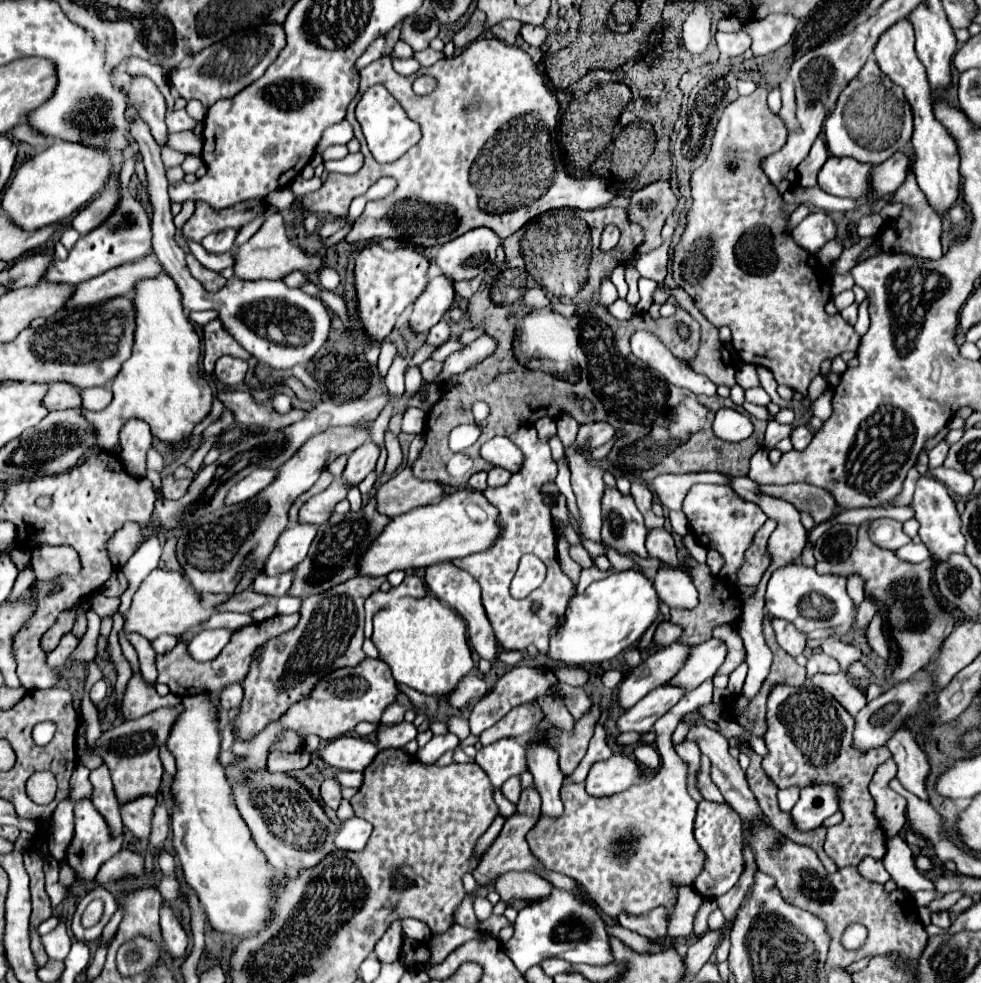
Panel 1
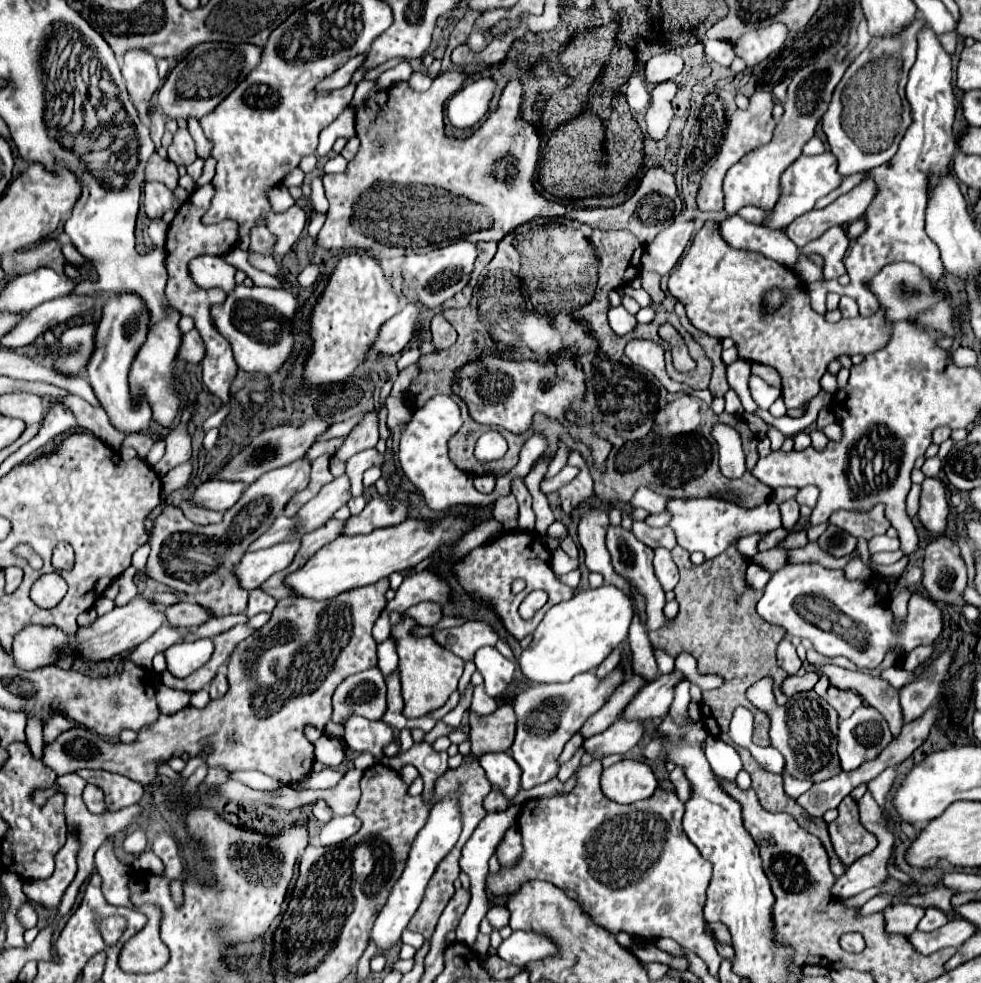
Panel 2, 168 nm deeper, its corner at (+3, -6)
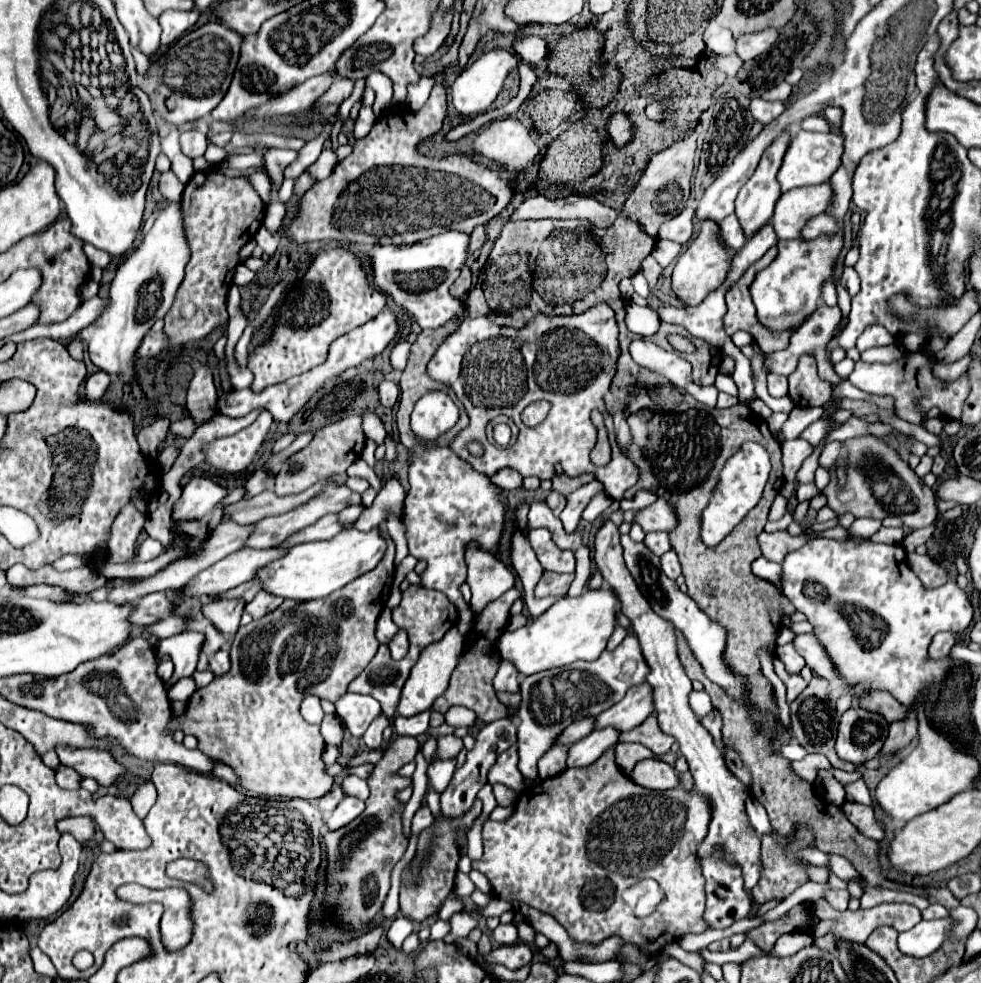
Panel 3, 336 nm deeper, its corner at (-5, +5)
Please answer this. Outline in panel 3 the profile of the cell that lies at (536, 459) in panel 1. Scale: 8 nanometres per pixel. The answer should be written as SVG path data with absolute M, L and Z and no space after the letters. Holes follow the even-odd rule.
M543 571L543 577L539 579L539 583L535 585L535 597L563 597L569 591L569 583L573 583L573 573L565 575L565 573L549 573Z

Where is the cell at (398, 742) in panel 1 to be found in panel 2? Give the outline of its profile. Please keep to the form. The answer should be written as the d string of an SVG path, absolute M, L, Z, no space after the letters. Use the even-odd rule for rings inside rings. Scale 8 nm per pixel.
M349 716L341 724L345 728L343 742L355 752L371 752L375 758L383 758L383 748L393 742L391 726L383 720L367 720L363 716Z

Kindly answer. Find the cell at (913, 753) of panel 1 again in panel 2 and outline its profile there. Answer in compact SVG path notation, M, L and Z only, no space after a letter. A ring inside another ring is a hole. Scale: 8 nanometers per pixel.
M815 664L821 676L829 678L829 684L839 690L849 690L865 698L865 704L877 708L883 718L887 720L893 736L899 736L903 722L901 722L901 706L899 706L899 692L881 678L871 678L865 672L853 672L835 664Z

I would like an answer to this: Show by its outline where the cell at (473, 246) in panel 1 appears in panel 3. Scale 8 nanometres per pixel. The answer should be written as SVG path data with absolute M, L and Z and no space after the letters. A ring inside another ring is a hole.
M445 231L415 245L383 245L369 251L369 255L375 287L413 313L421 329L441 327L461 313L461 303L449 295L449 287L461 275L461 269L469 259L469 235L461 231Z

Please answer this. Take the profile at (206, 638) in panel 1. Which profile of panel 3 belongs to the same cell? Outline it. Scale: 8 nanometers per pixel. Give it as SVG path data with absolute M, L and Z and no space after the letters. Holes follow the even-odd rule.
M183 631L179 635L161 639L157 643L157 653L169 655L175 665L173 677L165 683L165 687L171 687L181 677L193 675L193 671L197 667L199 653L203 649L203 643L205 643L205 635L199 631Z

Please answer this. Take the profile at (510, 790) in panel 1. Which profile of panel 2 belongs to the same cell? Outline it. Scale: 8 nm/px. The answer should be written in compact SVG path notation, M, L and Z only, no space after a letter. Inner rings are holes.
M491 790L485 796L485 800L483 800L483 808L487 812L503 812L507 808L507 802L505 802L505 798L501 798L501 794L497 794L495 790Z

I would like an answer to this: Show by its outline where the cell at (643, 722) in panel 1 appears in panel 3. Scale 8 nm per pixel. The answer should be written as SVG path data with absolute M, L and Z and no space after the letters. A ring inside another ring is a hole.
M613 727L595 729L585 739L577 741L569 749L567 767L585 767L589 763L595 763L609 747L615 747L619 741L619 731L613 731Z

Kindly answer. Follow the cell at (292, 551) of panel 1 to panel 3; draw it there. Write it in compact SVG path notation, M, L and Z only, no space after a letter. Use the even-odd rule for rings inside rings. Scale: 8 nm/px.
M271 547L271 549L239 549L225 559L217 561L209 569L201 571L189 585L185 585L185 595L217 595L225 593L245 581L251 581L265 563L273 559L281 559L289 551L287 547Z

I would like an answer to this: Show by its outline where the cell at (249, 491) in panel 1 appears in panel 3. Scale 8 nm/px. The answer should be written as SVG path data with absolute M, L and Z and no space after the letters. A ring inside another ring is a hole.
M195 475L185 487L181 499L173 507L175 519L205 519L217 503L225 499L229 491L209 479L207 475Z

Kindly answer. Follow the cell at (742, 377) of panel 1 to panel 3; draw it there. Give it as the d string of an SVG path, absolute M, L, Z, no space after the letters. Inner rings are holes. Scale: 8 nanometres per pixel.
M769 373L767 375L767 387L769 387L771 397L785 397L787 395L787 377Z

